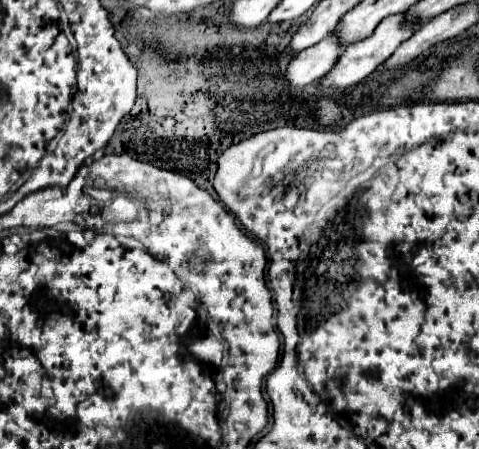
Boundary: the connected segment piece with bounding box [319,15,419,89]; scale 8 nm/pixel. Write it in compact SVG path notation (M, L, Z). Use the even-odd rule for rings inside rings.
M391 15L387 19L383 19L377 29L373 31L373 35L369 35L367 39L363 39L361 43L353 43L349 47L345 47L345 51L341 53L341 57L337 59L335 67L325 75L321 77L319 85L321 89L329 89L329 87L335 87L335 89L347 89L351 85L357 85L361 83L369 73L373 73L389 55L393 55L393 51L397 49L397 45L401 45L405 39L409 39L415 29L419 29L419 25L409 25L409 27L403 27L403 15Z

